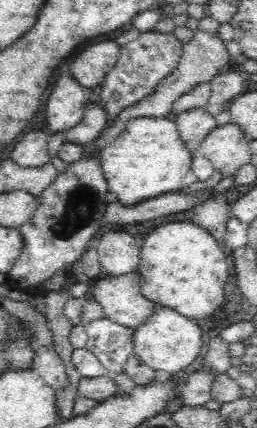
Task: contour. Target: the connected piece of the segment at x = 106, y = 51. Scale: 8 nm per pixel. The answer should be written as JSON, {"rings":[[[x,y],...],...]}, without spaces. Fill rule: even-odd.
{"rings":[[[112,40],[100,41],[89,46],[74,60],[70,73],[84,88],[100,84],[116,66],[120,47]]]}

